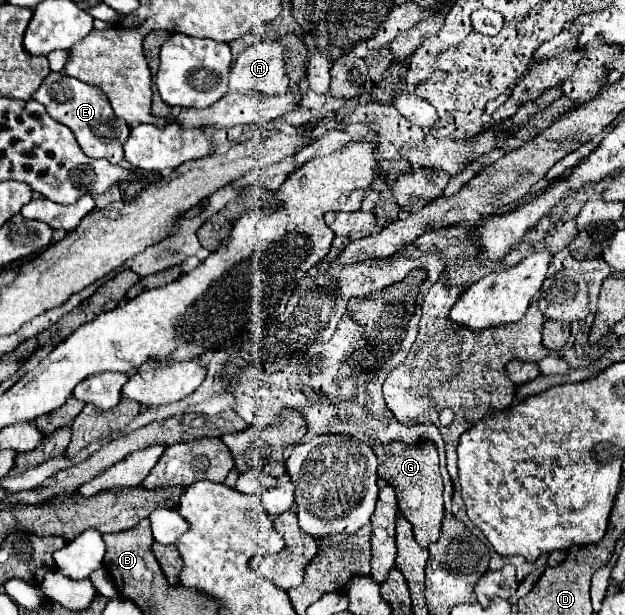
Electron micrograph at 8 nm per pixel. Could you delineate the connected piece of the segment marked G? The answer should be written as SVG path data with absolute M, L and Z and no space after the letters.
M389 443L389 447L375 445L373 451L379 459L379 477L395 489L399 511L413 525L415 541L421 547L429 547L439 539L443 523L443 483L435 445L421 443L419 447L407 447L405 443Z

